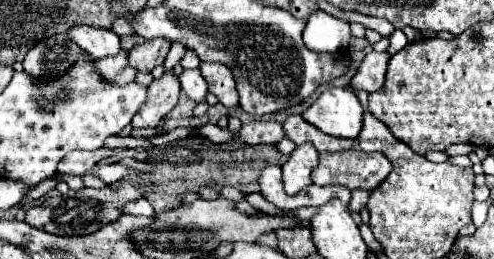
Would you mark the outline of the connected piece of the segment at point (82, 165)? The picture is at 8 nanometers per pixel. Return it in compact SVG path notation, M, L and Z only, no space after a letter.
M99 148L99 150L93 150L93 152L71 152L61 164L59 164L59 172L61 174L77 174L81 176L83 172L87 172L89 168L93 168L95 164L99 164L101 160L105 158L117 156L123 151L124 148L107 150L107 148Z

